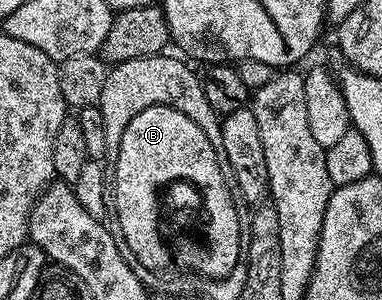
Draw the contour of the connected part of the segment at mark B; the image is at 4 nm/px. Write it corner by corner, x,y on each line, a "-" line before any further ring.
151,105
135,114
120,136
119,151
114,154
113,161
110,195
117,204
118,224
124,235
125,247
132,245
144,264
156,265
164,255
154,227
156,185
177,175
191,176
208,193
210,241
218,251
230,251
228,255
234,257
240,238
236,229
238,217
234,217
232,211
237,198
228,184
219,150
211,146
206,133
184,112
169,105

